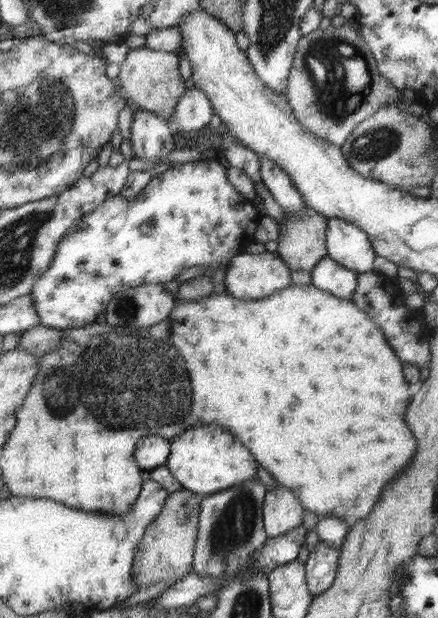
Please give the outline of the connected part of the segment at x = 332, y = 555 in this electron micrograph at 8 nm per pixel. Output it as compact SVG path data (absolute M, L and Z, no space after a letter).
M324 541L310 547L306 561L306 581L314 596L322 595L334 583L337 575L337 556L340 551Z

